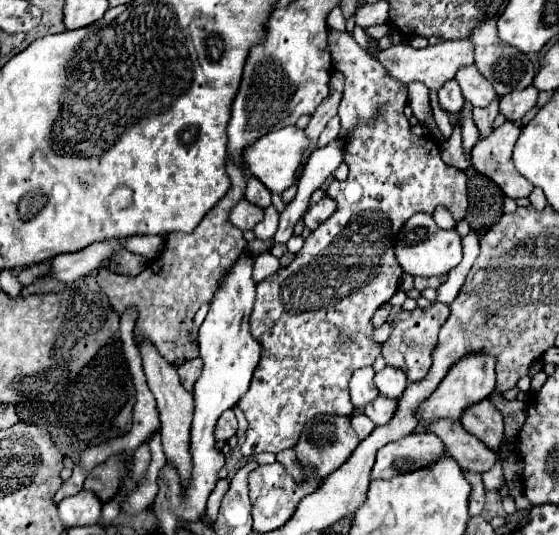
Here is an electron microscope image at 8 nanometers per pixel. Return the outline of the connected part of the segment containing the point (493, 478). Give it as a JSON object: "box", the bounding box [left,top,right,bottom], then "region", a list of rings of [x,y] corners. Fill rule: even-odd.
{"box":[482,458,502,490],"region":[[[502,458],[496,460],[496,464],[482,474],[484,478],[484,486],[486,490],[500,490],[500,482],[502,482]]]}

